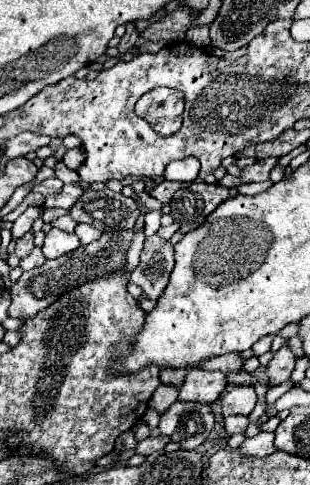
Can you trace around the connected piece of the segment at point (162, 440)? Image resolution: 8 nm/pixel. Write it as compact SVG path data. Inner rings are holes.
M158 436L158 438L146 438L146 440L138 442L136 452L138 452L138 454L142 454L142 456L148 456L148 454L154 454L154 452L162 450L162 448L164 448L168 442L170 442L170 438L166 438L166 436Z

